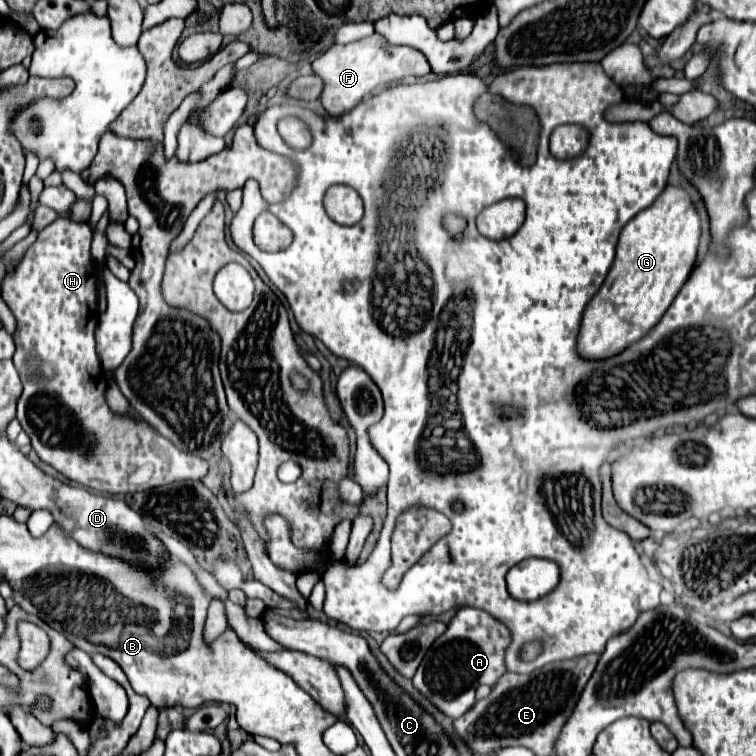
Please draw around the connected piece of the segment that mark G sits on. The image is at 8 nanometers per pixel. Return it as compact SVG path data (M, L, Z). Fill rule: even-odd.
M667 186L661 196L645 210L641 210L633 220L627 222L627 226L621 230L615 262L607 274L607 280L599 288L599 292L593 296L593 300L587 304L581 332L577 340L577 350L583 358L609 358L625 350L629 344L643 338L665 314L665 310L675 300L677 292L685 284L699 248L701 238L701 218L699 212L691 200L691 196L679 188L679 186Z

